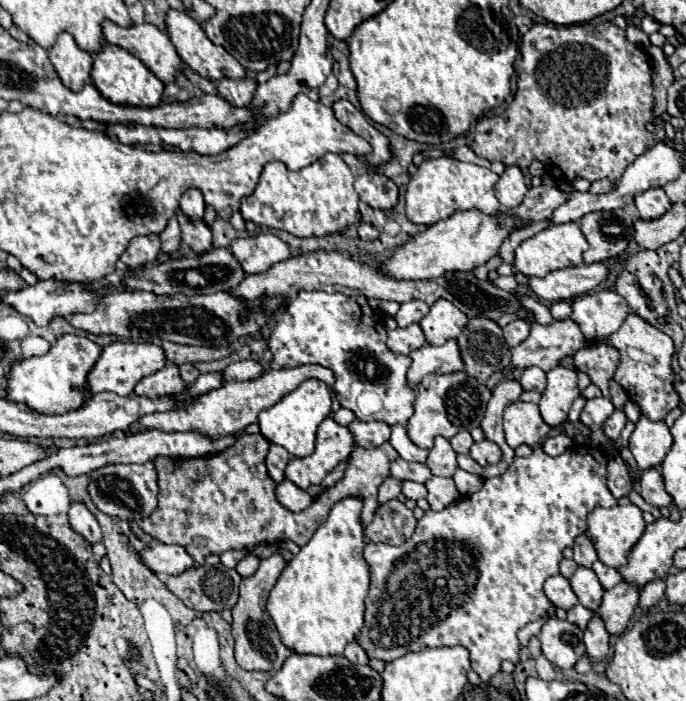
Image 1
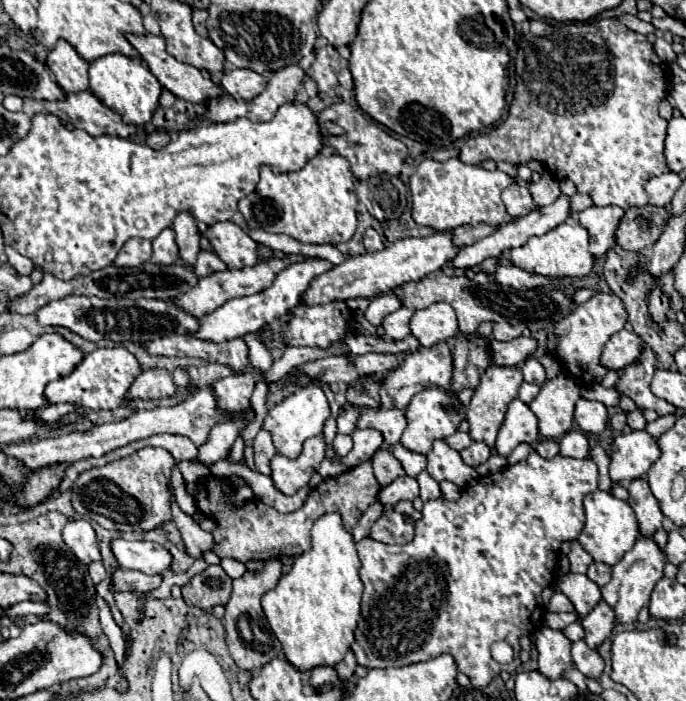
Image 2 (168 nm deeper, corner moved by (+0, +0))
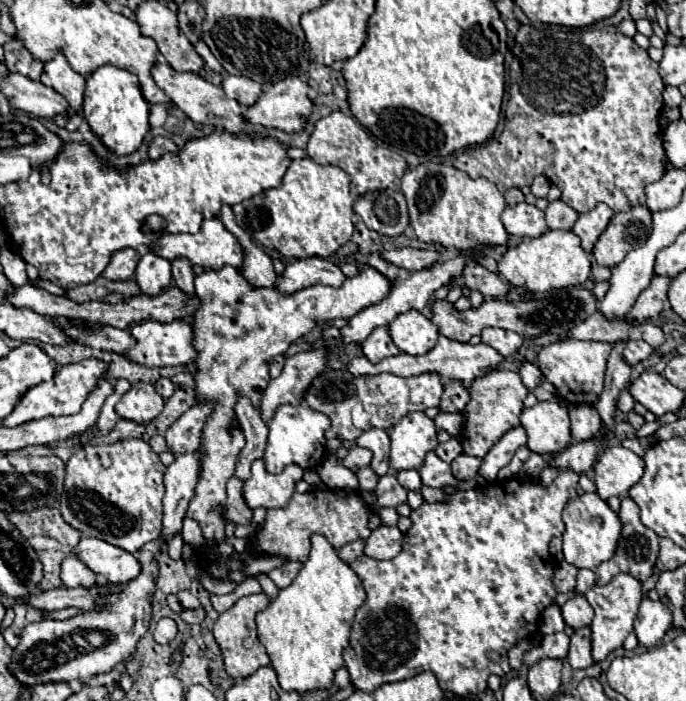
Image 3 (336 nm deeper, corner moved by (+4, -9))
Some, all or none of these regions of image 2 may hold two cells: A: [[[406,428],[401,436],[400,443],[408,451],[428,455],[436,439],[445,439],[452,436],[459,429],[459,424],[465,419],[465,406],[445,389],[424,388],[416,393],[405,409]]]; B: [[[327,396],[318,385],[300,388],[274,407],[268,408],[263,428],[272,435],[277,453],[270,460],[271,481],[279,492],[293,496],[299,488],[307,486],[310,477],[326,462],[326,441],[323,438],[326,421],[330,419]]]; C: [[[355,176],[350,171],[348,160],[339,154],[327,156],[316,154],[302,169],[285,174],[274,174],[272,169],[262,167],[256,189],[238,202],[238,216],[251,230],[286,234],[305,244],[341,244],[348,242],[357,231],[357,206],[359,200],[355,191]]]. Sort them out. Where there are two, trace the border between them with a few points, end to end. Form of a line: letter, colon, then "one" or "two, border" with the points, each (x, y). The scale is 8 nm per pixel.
A: one
B: two, border (322, 437), (309, 438), (294, 458), (277, 453)
C: one

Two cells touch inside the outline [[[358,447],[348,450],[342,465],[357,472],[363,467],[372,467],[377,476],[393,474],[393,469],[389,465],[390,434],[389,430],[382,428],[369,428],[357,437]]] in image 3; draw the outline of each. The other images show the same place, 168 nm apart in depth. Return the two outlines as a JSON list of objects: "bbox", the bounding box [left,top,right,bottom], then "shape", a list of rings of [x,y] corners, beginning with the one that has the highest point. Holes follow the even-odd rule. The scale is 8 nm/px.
[{"bbox":[356,427,394,477],"shape":[[[370,427],[357,438],[356,443],[360,447],[369,449],[369,452],[373,454],[369,467],[372,467],[377,476],[382,477],[394,473],[389,465],[389,450],[391,450],[389,430]]]},{"bbox":[341,447,373,472],"shape":[[[355,447],[348,450],[348,453],[344,459],[341,459],[342,465],[345,468],[350,469],[352,472],[357,472],[363,467],[367,467],[372,462],[373,454],[369,452],[369,449],[365,447]]]}]

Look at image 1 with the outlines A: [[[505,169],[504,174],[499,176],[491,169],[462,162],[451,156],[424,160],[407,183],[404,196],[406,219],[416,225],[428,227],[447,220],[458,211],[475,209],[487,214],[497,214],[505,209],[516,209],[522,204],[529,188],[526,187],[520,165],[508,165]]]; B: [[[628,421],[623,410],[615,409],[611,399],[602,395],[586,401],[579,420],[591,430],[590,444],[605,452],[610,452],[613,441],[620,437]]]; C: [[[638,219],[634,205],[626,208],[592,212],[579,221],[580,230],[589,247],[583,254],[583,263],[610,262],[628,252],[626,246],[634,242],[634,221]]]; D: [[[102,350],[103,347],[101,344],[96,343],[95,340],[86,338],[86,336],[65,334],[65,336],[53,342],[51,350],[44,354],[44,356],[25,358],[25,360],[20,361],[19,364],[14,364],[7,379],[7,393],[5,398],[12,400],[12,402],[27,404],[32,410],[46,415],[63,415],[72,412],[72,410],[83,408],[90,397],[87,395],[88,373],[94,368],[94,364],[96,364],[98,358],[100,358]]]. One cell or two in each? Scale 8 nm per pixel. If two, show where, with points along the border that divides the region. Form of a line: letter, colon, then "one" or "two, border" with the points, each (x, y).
A: two, border (499, 176), (493, 185), (493, 192), (495, 198), (504, 209)
B: two, border (615, 409), (601, 426), (603, 436), (612, 441)
C: one
D: one

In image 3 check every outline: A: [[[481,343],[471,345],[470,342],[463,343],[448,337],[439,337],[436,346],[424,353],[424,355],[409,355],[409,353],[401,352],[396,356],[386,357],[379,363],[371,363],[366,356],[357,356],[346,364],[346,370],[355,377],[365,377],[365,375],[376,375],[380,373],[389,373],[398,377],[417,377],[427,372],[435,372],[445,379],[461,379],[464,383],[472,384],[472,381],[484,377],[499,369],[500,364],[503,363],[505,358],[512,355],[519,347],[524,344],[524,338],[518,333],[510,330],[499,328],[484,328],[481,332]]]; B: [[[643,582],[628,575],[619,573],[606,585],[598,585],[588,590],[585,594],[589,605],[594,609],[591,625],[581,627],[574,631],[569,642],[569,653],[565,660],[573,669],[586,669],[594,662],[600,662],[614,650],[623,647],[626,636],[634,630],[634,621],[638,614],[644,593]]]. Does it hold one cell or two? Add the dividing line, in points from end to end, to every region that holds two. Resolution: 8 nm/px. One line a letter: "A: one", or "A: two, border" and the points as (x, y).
A: two, border (481, 342), (489, 344), (504, 358)
B: two, border (589, 626), (591, 631), (591, 656), (594, 661)

